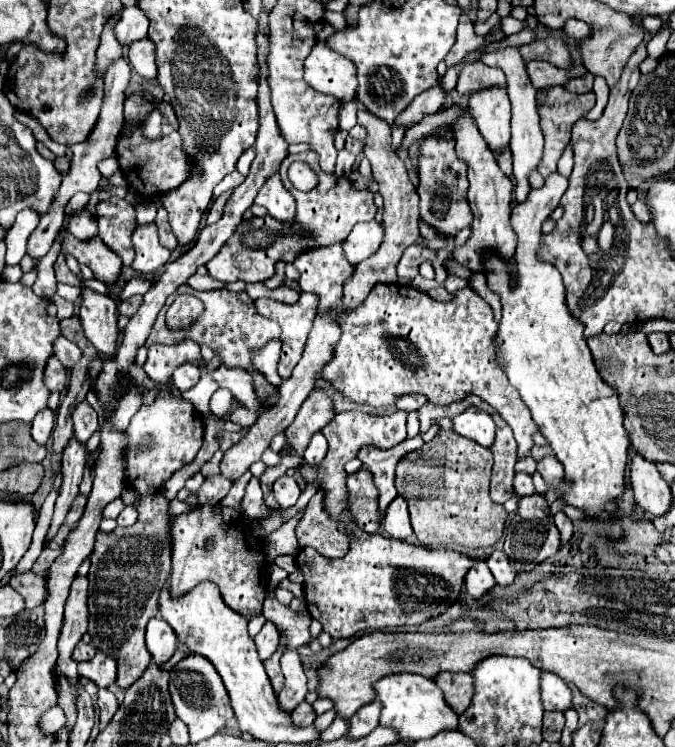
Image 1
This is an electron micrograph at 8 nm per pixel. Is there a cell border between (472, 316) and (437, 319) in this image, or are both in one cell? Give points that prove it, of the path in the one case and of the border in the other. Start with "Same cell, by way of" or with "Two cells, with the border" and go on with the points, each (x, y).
Same cell, by way of (456, 324)

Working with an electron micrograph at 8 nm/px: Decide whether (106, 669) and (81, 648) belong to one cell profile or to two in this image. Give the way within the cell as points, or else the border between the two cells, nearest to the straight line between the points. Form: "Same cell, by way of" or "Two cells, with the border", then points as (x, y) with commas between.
Two cells, with the border (77, 663), (85, 662), (86, 660), (92, 659), (96, 655), (97, 649)

